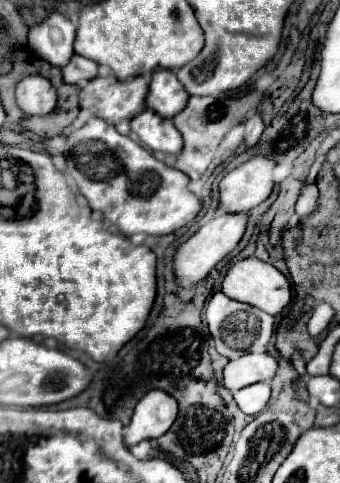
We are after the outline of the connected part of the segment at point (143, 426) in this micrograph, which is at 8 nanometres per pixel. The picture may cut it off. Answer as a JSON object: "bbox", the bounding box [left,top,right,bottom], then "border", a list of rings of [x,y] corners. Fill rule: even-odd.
{"bbox":[123,390,177,448],"border":[[[161,390],[145,394],[133,412],[131,424],[123,428],[123,440],[127,448],[137,446],[141,440],[153,440],[163,436],[177,418],[177,402]]]}

